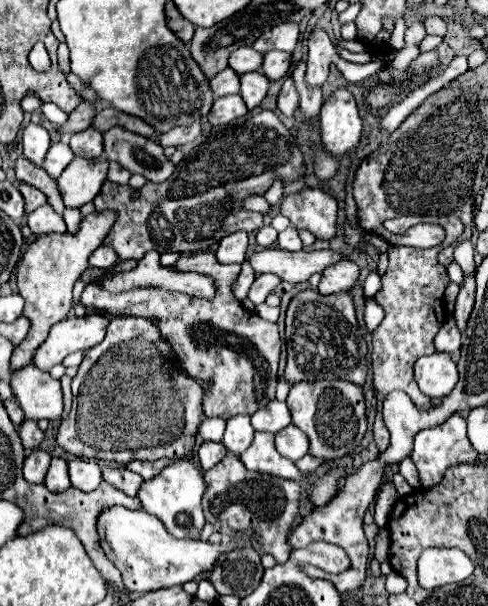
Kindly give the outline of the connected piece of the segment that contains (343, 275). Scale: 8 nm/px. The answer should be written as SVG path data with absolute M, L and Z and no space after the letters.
M343 259L323 271L319 281L319 293L333 295L339 291L351 291L357 279L359 279L359 267L353 261Z

